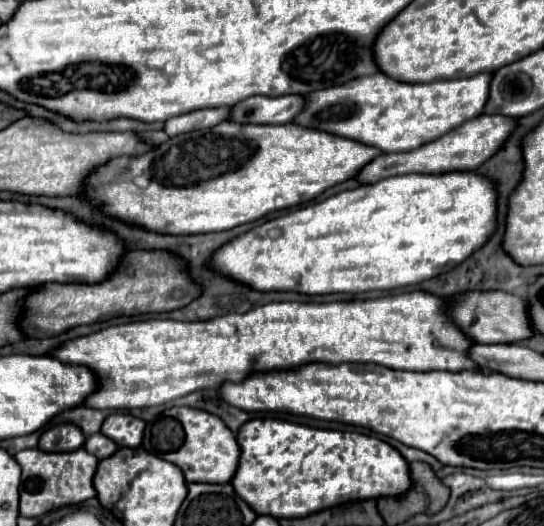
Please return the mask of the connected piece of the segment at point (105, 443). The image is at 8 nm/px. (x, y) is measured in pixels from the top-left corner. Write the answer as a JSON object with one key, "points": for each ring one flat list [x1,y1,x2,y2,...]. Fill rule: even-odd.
{"points":[[94,433,94,435,90,435,90,437,86,439,84,449,86,449,88,453,96,455,98,459,106,459,106,457,110,457,110,455,114,455,114,453,118,451,118,445,116,445,112,439,104,437,102,433]]}

